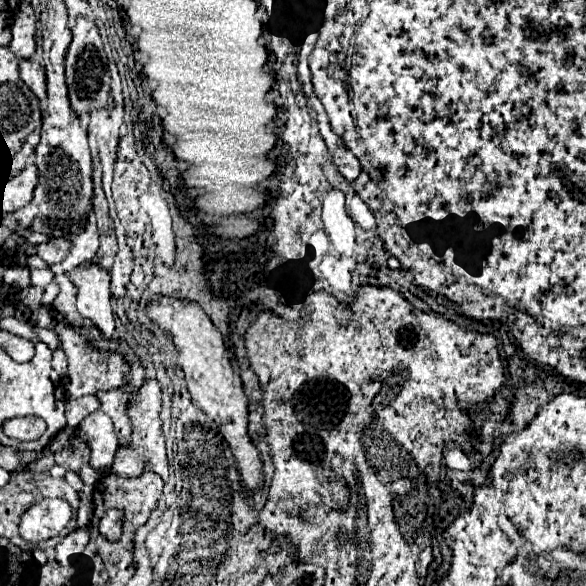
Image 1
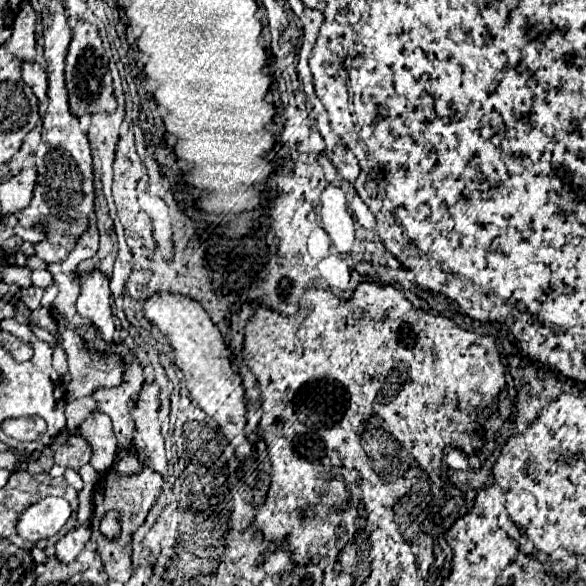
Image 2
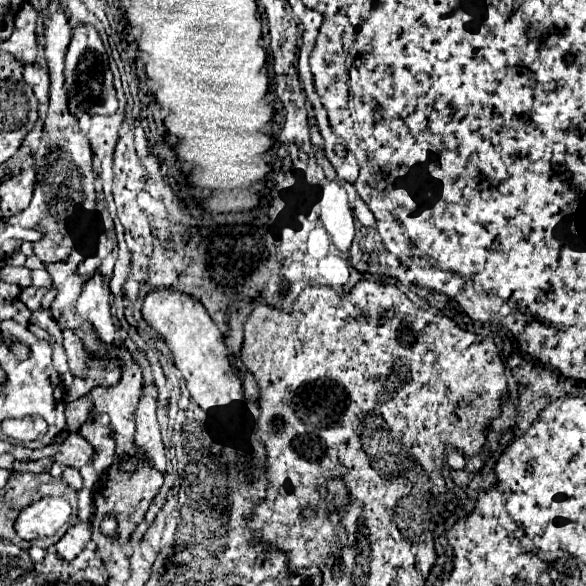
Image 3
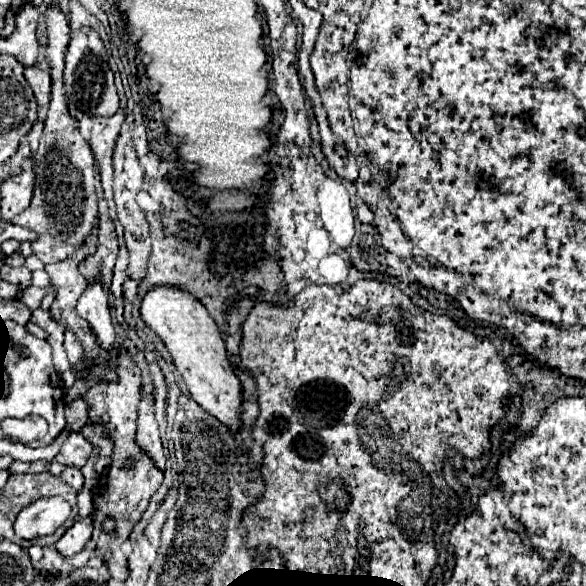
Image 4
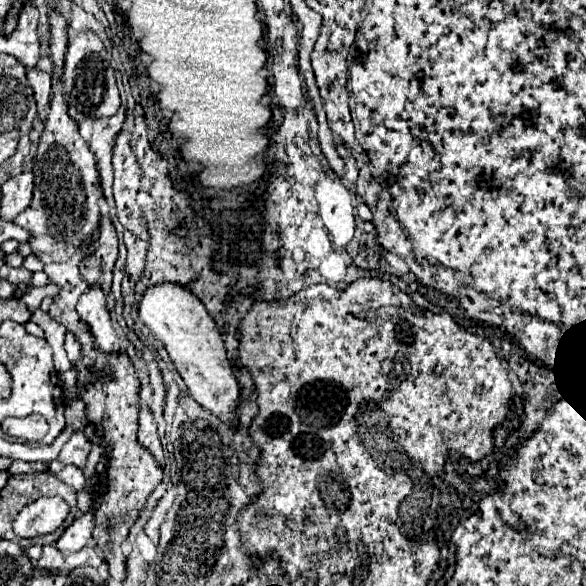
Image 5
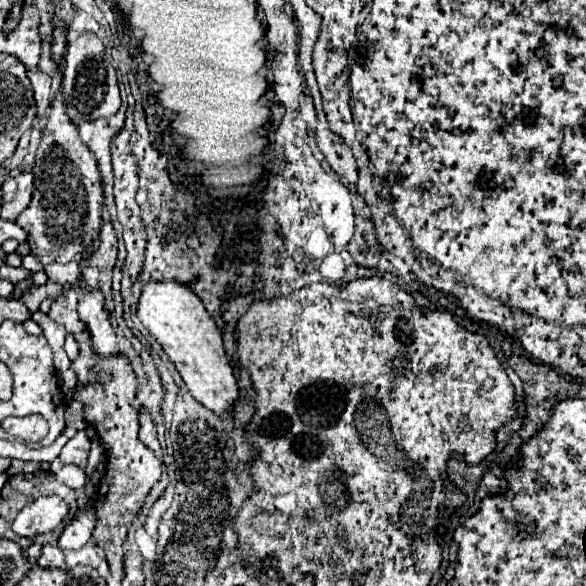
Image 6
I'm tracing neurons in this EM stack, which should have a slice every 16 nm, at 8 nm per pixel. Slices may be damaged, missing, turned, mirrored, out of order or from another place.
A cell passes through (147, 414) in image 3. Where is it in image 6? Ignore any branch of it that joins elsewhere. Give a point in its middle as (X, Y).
(148, 433)

